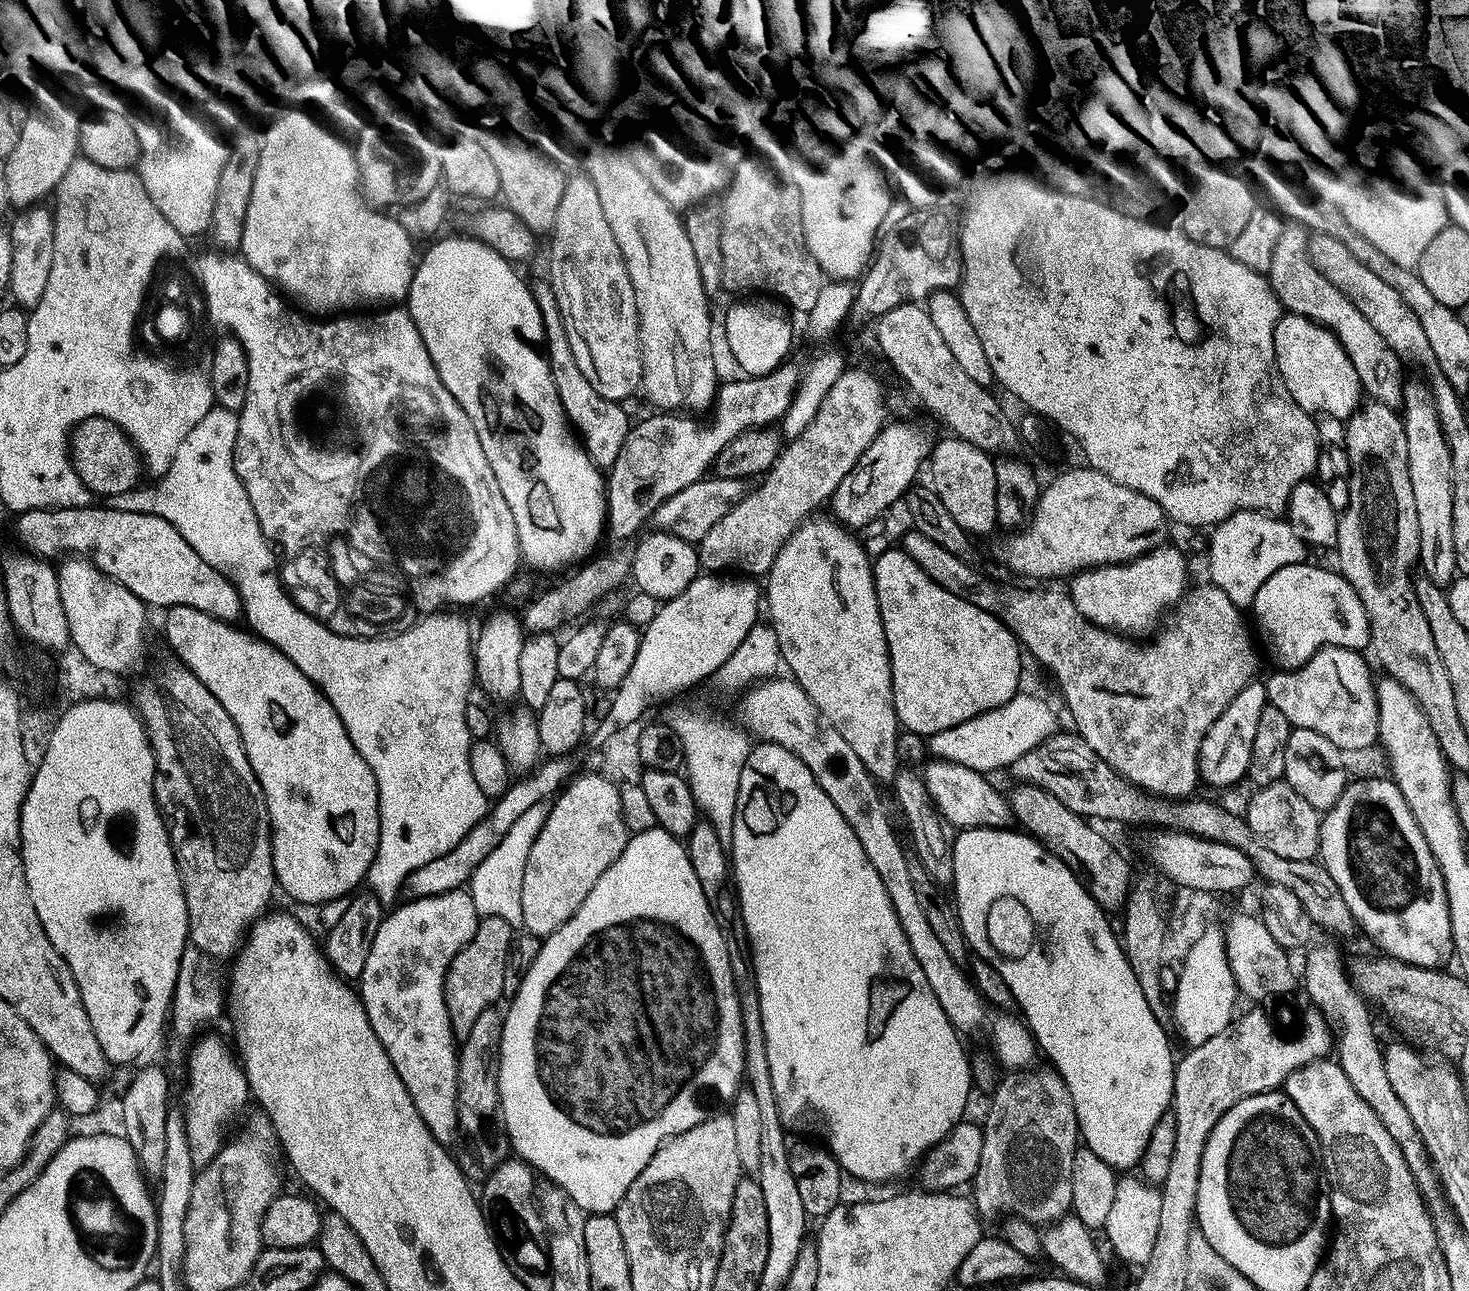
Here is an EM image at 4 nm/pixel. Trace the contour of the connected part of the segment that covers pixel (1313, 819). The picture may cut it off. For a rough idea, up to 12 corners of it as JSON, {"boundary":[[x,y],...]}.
{"boundary":[[1285,780],[1251,793],[1250,830],[1281,858],[1316,860],[1321,809]]}

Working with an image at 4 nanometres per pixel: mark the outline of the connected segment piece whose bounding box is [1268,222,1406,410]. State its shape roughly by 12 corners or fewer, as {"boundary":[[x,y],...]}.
{"boundary":[[1284,224],[1268,273],[1285,311],[1335,333],[1361,391],[1393,410],[1403,361]]}

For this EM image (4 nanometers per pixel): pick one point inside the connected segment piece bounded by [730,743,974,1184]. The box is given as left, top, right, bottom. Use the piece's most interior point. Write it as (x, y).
(858, 1045)

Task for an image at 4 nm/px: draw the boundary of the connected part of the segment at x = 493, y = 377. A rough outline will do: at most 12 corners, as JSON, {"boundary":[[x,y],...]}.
{"boundary":[[457,234],[406,311],[540,572],[597,551],[606,480],[513,261]]}

